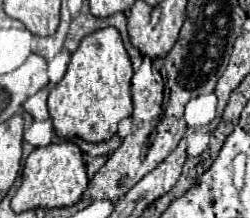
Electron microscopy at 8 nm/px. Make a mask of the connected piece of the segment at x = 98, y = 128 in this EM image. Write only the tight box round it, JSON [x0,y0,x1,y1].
[48,27,132,143]

